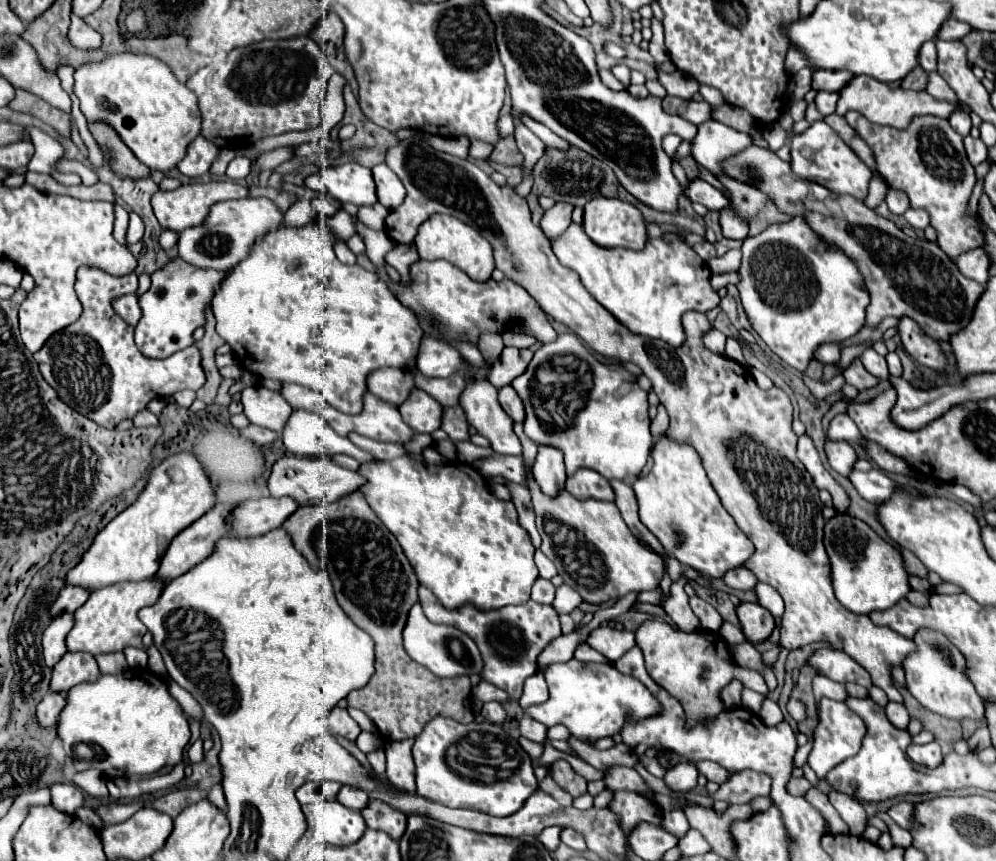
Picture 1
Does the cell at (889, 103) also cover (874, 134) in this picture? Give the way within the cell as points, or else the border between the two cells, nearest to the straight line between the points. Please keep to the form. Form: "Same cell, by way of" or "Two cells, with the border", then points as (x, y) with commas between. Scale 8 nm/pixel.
Two cells, with the border (844, 117), (849, 110), (854, 110), (866, 116), (869, 122), (906, 130), (910, 126), (911, 120), (915, 119), (915, 116), (927, 116)

